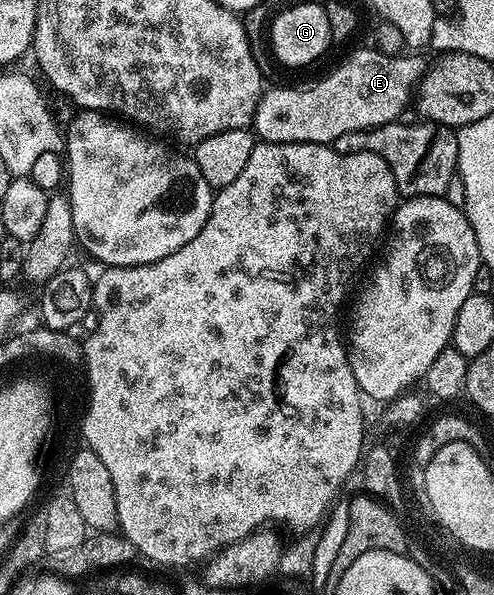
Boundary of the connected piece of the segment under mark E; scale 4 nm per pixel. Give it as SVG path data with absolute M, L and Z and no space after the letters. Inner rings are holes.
M373 46L358 48L335 72L303 88L270 88L263 91L254 111L253 131L262 142L332 142L340 134L352 134L395 123L411 107L416 89L423 82L428 63L422 54L389 56Z

